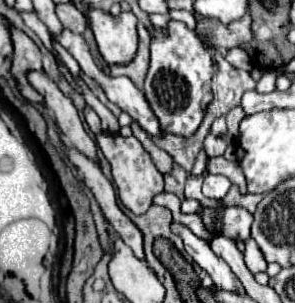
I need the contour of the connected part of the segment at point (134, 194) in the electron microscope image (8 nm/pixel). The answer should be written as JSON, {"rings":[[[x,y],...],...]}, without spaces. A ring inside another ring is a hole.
{"rings":[[[99,135],[97,137],[97,145],[101,147],[103,155],[107,157],[107,161],[111,163],[111,171],[113,171],[113,181],[119,193],[121,203],[131,209],[135,215],[143,215],[151,203],[153,197],[157,193],[163,191],[163,175],[157,171],[157,167],[153,165],[149,153],[143,149],[143,145],[131,135],[131,137],[121,137],[121,135]]]}

